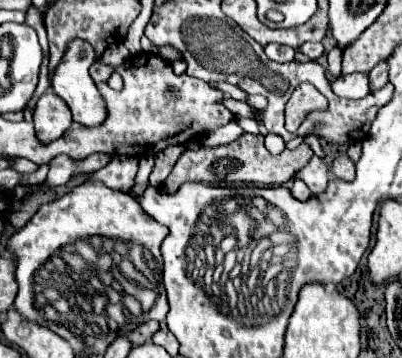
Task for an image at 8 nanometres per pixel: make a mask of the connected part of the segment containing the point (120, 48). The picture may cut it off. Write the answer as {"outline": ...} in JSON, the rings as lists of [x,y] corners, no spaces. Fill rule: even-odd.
{"outline":[[[115,43],[115,45],[109,45],[109,47],[105,49],[101,63],[117,67],[117,65],[119,65],[119,63],[123,63],[127,57],[129,57],[129,51],[127,51],[127,47],[125,47],[123,43]]]}

